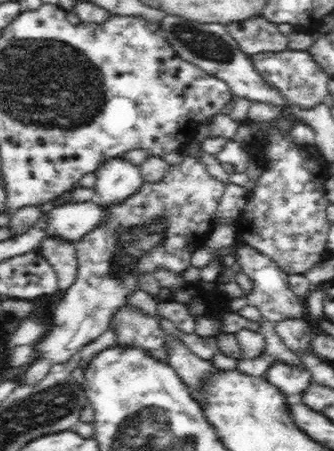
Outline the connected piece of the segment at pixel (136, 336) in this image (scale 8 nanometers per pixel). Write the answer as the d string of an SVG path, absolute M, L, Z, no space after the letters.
M127 304L114 314L109 328L117 333L117 344L133 344L168 362L168 352L164 346L166 334L159 321L150 314Z

